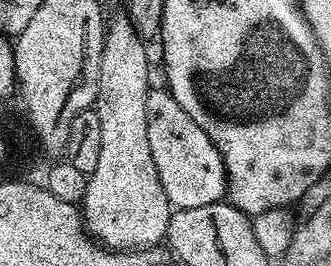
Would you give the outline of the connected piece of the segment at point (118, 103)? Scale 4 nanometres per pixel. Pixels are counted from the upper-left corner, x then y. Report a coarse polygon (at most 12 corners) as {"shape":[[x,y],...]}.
{"shape":[[128,17],[108,23],[101,150],[79,204],[107,250],[164,243],[151,83]]}

